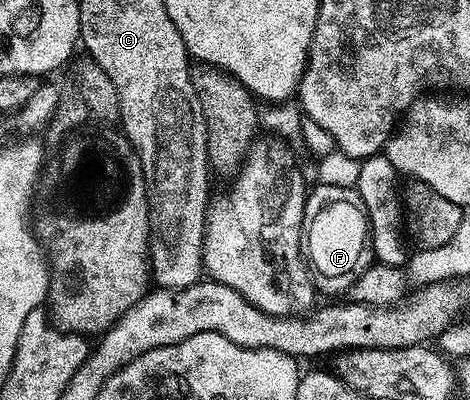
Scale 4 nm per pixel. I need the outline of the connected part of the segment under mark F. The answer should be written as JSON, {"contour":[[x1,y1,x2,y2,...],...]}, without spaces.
{"contour":[[317,182,316,188,307,192,304,201,304,226,302,228,302,251,306,256,307,262,310,264,310,274,312,281,317,292,332,295,328,297,340,297,343,293,351,292,354,281,358,281,358,277,362,277,362,273,366,273,366,269,372,266,374,262,374,252,372,250,372,227,368,224,368,214,366,213,366,205,362,201,359,191,356,190,355,186,345,185,342,183,322,183]]}

